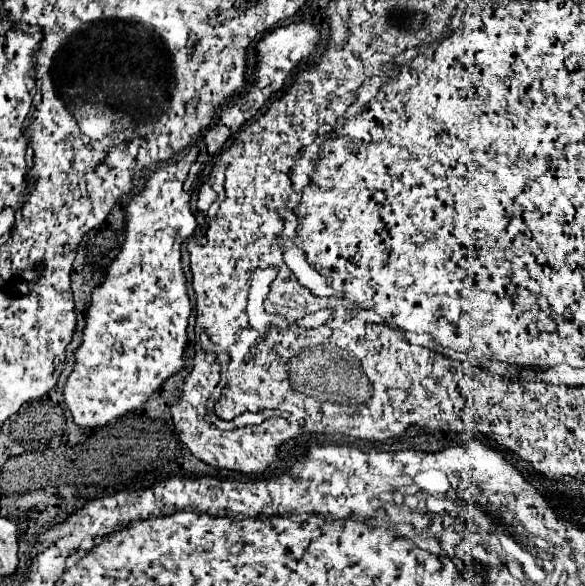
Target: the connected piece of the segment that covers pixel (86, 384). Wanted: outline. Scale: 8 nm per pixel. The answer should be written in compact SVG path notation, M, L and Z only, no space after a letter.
M175 163L157 169L147 177L143 191L127 205L125 243L119 257L109 265L105 283L91 295L83 341L75 351L75 367L65 383L63 399L79 427L103 427L109 421L139 409L171 375L185 367L183 351L187 345L191 303L185 275L181 271L181 243L189 237L187 233L193 233L197 227L195 215L189 207L189 193L183 189L189 167L189 163Z

